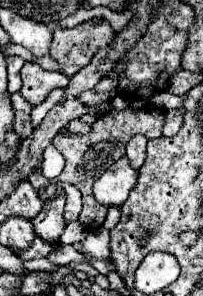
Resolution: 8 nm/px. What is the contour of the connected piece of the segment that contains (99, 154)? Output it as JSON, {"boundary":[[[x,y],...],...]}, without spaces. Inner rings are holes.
{"boundary":[[[149,107],[149,109],[137,109],[137,111],[113,111],[105,117],[99,117],[93,125],[89,133],[83,135],[71,135],[71,133],[57,133],[53,137],[53,147],[65,157],[65,169],[61,171],[59,177],[55,177],[55,183],[71,183],[75,185],[82,196],[82,211],[79,215],[79,223],[85,225],[85,229],[95,231],[101,229],[105,215],[107,215],[107,207],[99,205],[93,195],[91,195],[91,185],[93,181],[101,175],[101,169],[111,167],[117,159],[121,159],[125,155],[125,145],[131,137],[135,135],[145,135],[145,137],[161,137],[161,129],[165,123],[165,113],[157,107]]]}

